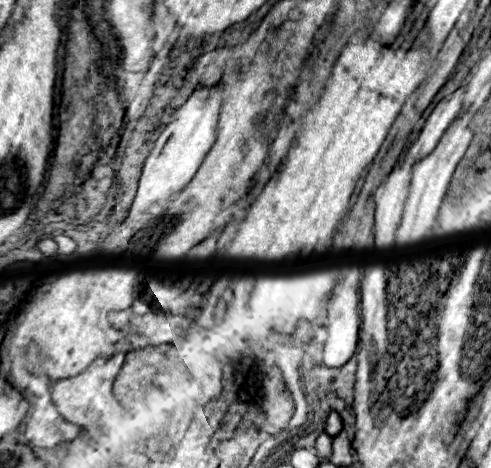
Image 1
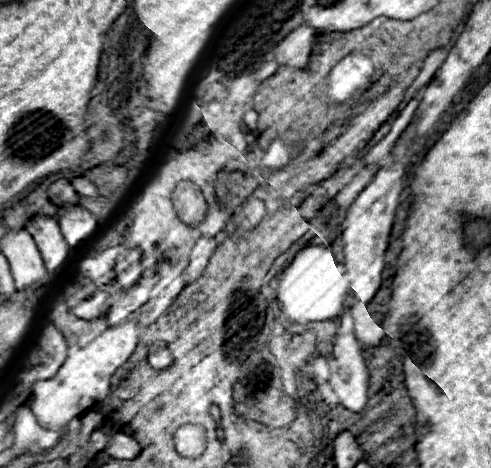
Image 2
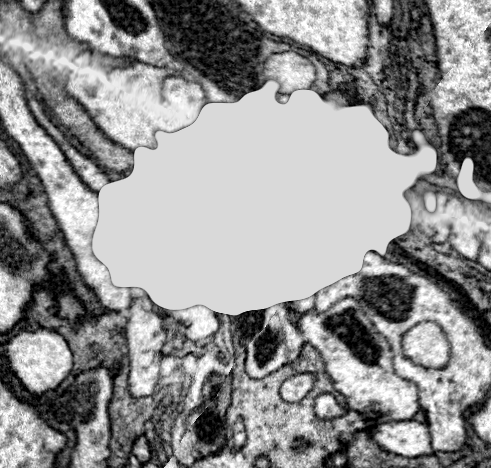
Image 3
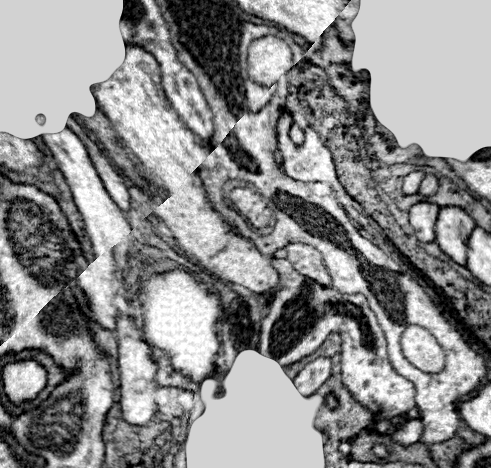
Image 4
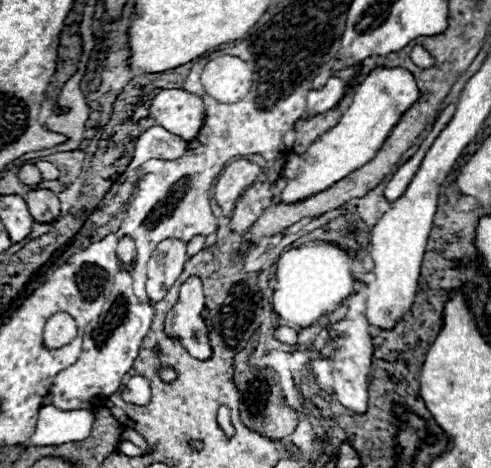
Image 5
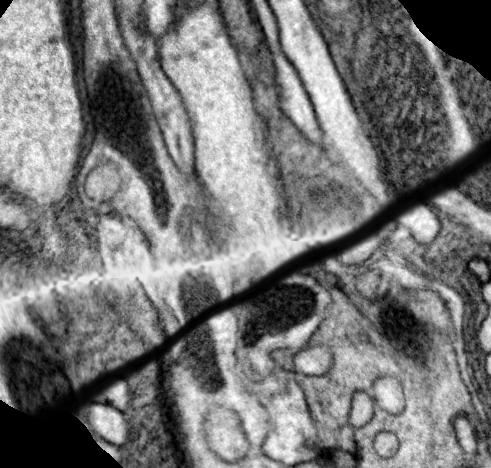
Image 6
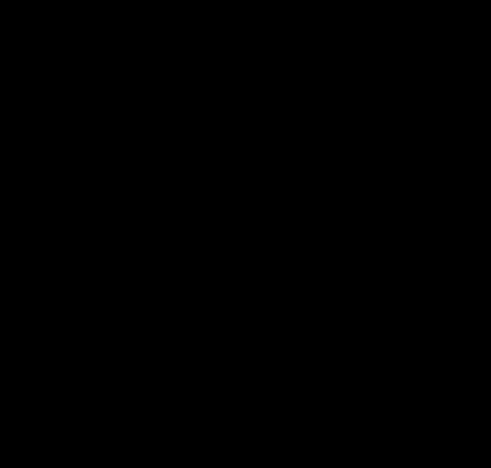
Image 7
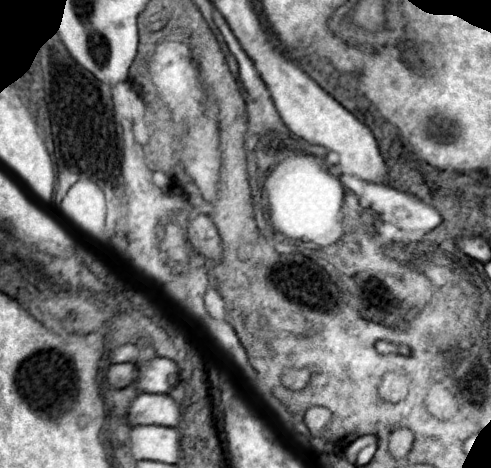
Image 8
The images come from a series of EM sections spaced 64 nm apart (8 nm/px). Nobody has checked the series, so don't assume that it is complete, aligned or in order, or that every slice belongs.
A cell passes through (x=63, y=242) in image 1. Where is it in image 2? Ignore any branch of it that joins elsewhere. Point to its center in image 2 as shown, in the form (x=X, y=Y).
(x=84, y=186)

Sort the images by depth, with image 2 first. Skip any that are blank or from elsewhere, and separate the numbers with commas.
2, 8, 5, 3, 4, 6, 1

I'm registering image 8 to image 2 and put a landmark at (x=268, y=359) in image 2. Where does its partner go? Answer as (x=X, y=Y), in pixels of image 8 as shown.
(x=354, y=272)

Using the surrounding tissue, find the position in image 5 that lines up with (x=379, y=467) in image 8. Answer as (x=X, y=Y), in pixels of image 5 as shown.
(x=127, y=467)

